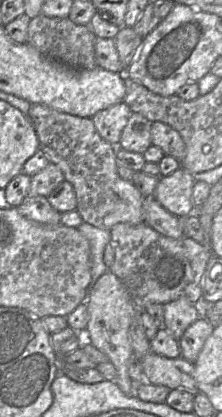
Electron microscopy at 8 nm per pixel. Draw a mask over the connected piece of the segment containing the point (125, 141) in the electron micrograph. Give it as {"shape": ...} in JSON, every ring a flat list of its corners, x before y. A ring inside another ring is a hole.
{"shape":[[132,112,117,145,126,151,143,154,152,145,151,126,150,120]]}

